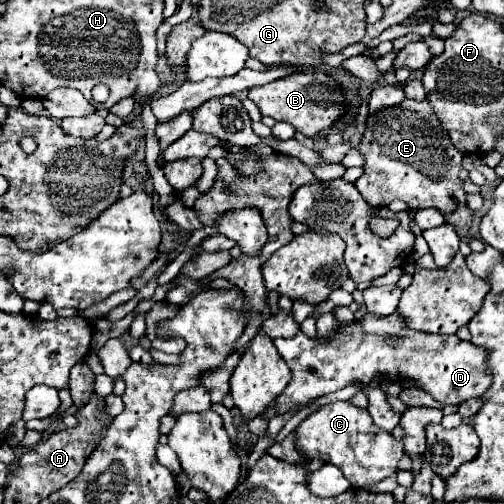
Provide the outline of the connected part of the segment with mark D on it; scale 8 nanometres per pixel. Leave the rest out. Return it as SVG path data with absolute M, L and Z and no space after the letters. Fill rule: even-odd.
M366 314L362 322L352 322L346 328L338 326L332 340L312 340L304 332L298 332L288 340L276 338L274 346L292 372L288 392L282 392L276 400L276 416L354 384L354 380L368 384L376 376L396 382L416 380L422 384L422 390L442 404L462 404L470 398L480 398L492 386L492 376L486 364L488 352L484 348L464 342L454 334L438 336L410 330L404 320L400 320L400 314L384 318L372 318L372 314Z

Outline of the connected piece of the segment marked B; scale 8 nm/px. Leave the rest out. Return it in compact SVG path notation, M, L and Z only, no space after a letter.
M296 72L270 84L254 86L248 92L248 98L260 108L262 116L270 116L276 122L288 122L296 128L296 132L302 132L308 138L314 138L322 130L332 128L346 110L346 96L324 72Z

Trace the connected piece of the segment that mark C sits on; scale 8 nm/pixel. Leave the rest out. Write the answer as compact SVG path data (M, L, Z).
M350 402L322 406L296 428L296 434L296 448L300 448L306 458L320 458L338 466L352 486L370 486L384 480L398 470L398 460L404 456L402 444L390 432L376 428L366 408L356 408Z

